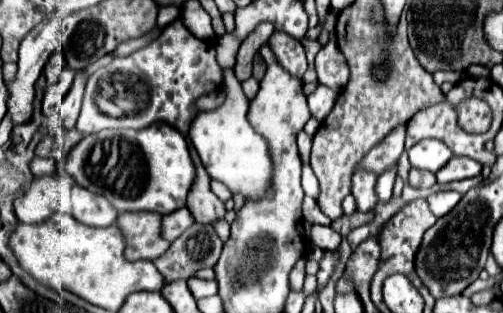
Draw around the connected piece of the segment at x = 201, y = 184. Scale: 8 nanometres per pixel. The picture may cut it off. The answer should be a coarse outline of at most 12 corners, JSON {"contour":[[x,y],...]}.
{"contour":[[186,137],[196,165],[196,183],[188,193],[188,211],[196,223],[222,219],[224,203],[210,191],[210,175]]}

